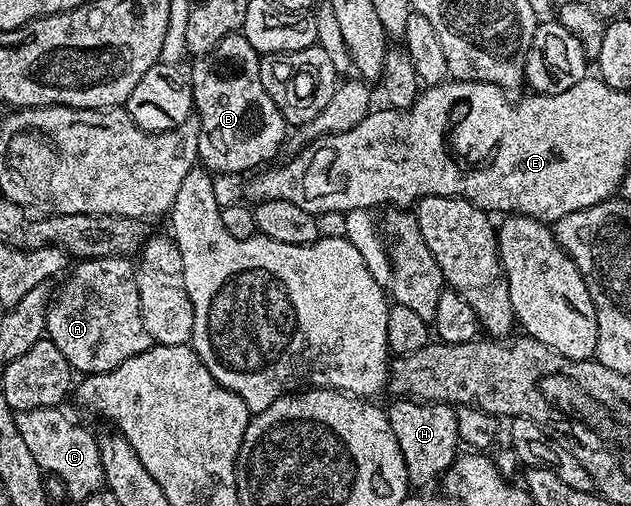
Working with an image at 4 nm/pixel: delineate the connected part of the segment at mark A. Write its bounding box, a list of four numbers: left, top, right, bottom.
[46,257,153,374]

